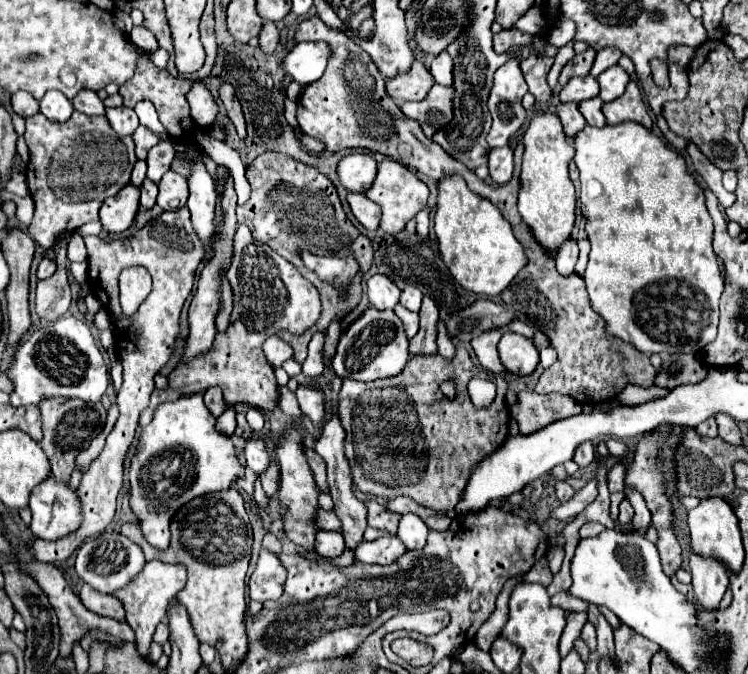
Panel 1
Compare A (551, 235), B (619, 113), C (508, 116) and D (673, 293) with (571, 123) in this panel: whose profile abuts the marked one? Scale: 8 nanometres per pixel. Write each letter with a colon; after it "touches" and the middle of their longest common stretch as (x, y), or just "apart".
A: touches (562, 126)
B: apart
C: apart
D: touches (579, 131)

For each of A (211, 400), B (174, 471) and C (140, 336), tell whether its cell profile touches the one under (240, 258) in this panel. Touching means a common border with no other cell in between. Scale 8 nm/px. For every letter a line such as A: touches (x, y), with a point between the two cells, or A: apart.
A: touches (221, 391)
B: touches (168, 401)
C: touches (144, 409)

